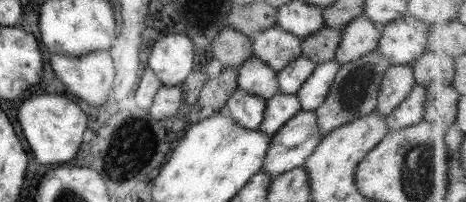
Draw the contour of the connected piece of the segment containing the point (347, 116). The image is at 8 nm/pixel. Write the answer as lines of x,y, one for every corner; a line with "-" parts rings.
377,48
363,56
357,56
355,60
351,60
347,64
340,65
333,82
330,84
327,96
323,99
321,106
314,110
321,138
328,136
329,132
335,128
349,124
359,116
367,116
369,112
375,110
379,85
388,66
390,66
389,60
385,60
385,56

